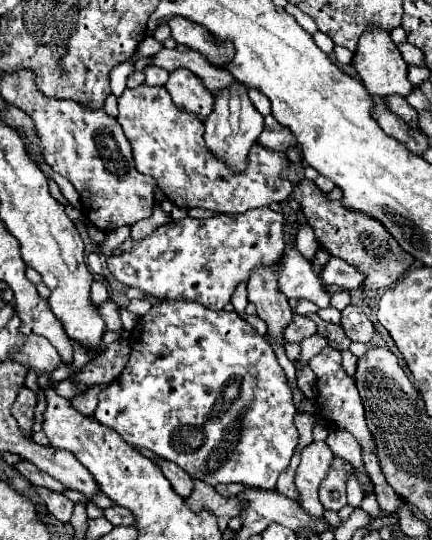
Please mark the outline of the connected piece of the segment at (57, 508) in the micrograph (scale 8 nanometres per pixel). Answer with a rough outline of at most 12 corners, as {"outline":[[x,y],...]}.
{"outline":[[44,487],[36,489],[46,509],[62,523],[68,523],[74,503]]}

